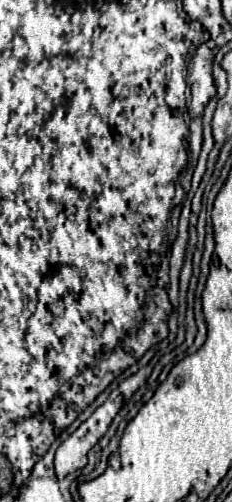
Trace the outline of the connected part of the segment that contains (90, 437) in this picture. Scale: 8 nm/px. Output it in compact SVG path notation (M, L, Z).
M89 419L79 425L57 449L55 453L55 473L57 479L67 477L69 473L83 469L87 465L89 449L105 435L109 427L89 427Z

